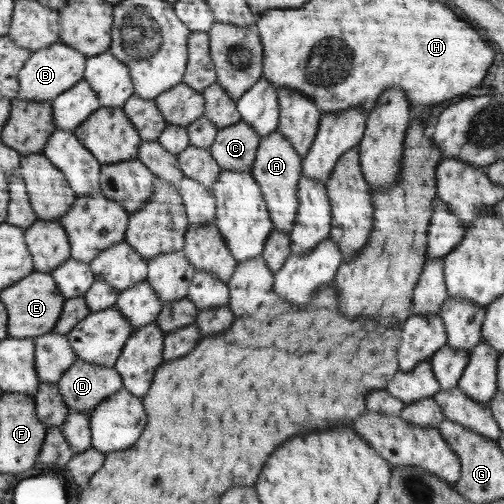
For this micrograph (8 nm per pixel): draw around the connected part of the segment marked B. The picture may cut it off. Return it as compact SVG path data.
M61 41L54 42L48 48L36 50L30 56L28 62L25 63L25 66L22 67L22 70L18 71L20 90L16 97L18 100L28 100L28 102L53 100L56 96L69 91L82 78L85 78L86 62L88 62L88 58L82 52L78 52L76 48L72 48L72 46L68 46Z

